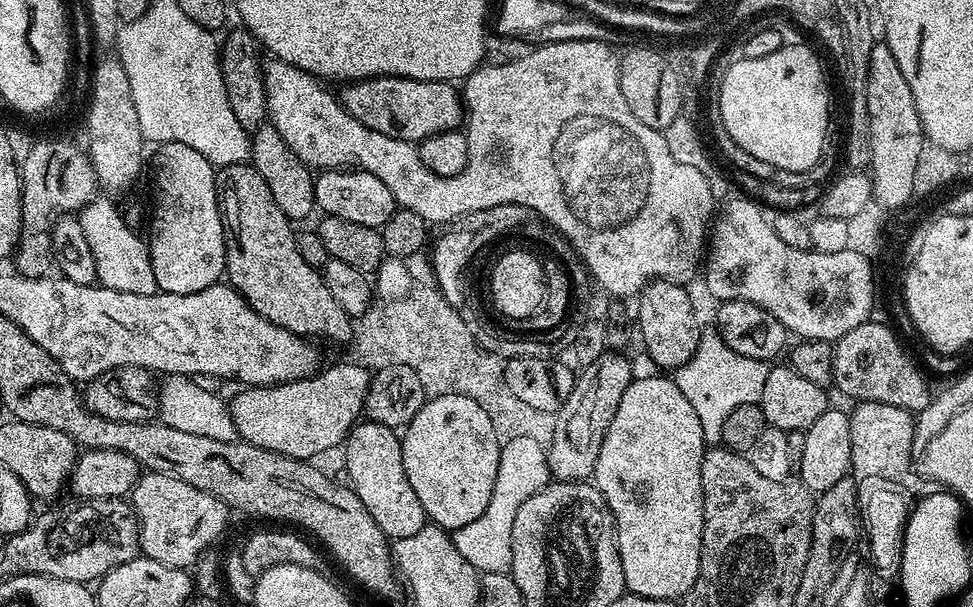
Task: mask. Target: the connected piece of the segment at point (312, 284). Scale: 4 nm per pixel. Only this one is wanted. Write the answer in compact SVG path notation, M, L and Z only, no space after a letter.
M248 162L223 165L216 174L216 195L220 198L220 217L224 219L224 270L227 283L242 294L245 302L255 312L262 314L262 318L274 322L274 326L282 326L282 330L290 330L296 336L321 336L332 344L347 345L354 333L353 317L348 316L338 302L334 302L330 290L326 290L323 275L307 262L302 262L293 221L279 209L270 194L270 186L259 171Z

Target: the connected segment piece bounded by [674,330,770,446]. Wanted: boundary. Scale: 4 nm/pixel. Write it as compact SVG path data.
M715 330L705 331L701 335L698 350L694 350L690 362L675 369L674 379L678 390L682 390L682 395L690 401L690 406L694 406L698 422L702 422L705 445L720 444L722 422L726 422L726 414L730 414L730 410L737 406L759 404L769 367L769 361L734 354L734 350L730 350L726 342L722 342L720 333Z

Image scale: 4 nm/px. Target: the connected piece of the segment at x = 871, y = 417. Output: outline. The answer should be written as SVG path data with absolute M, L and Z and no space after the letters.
M859 401L851 409L850 422L850 458L851 475L857 481L862 478L874 478L882 482L899 482L911 489L912 472L914 476L914 426L913 413L898 406L886 406L882 402Z

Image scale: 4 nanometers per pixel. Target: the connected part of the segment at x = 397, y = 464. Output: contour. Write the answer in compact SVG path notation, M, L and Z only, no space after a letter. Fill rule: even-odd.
M364 418L353 424L342 445L344 468L348 471L347 483L358 494L362 506L366 506L370 518L378 522L379 528L392 542L418 534L426 523L422 502L418 502L418 494L414 494L414 486L410 486L410 478L406 478L406 466L402 466L400 442L397 429Z

